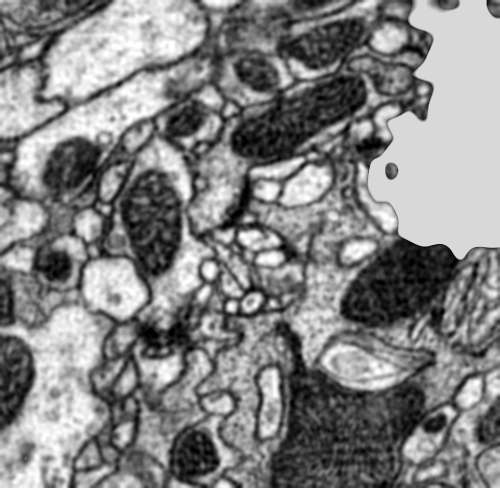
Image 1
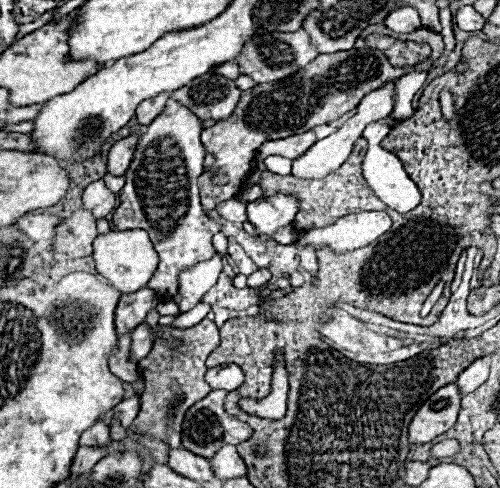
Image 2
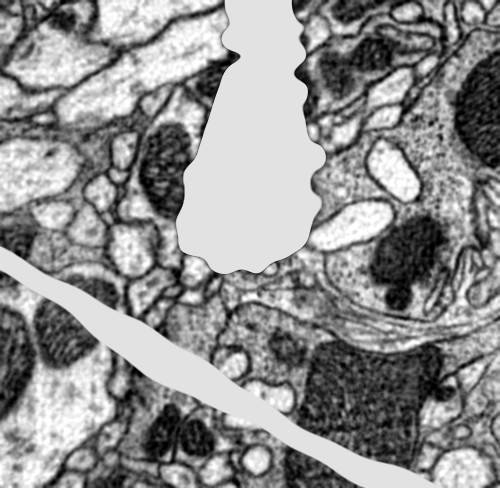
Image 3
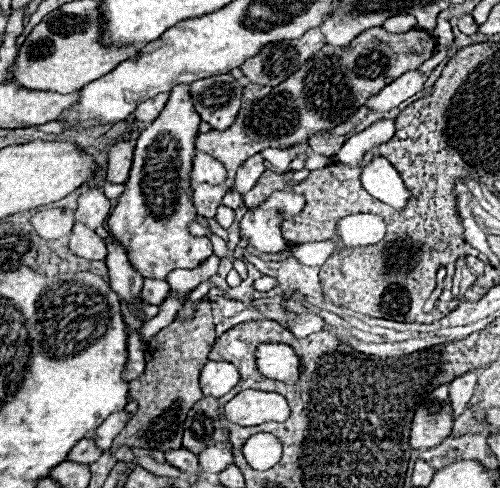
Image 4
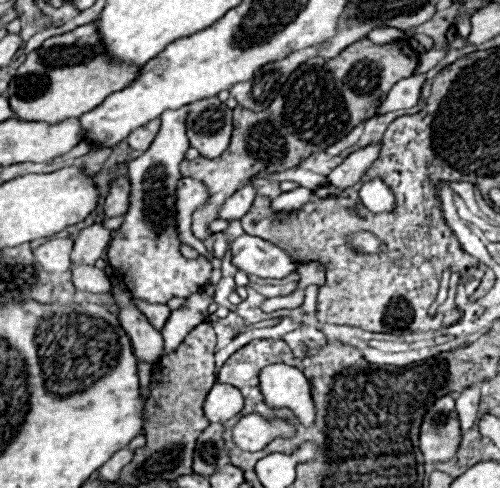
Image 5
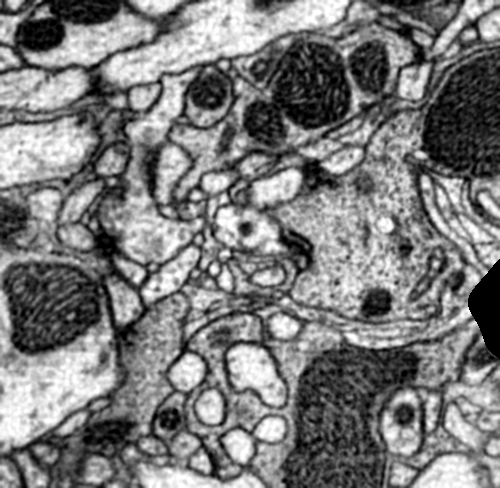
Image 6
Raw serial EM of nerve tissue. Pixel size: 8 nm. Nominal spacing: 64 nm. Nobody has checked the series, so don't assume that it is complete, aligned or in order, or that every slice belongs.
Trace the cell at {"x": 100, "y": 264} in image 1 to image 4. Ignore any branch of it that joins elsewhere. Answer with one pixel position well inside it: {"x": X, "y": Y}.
{"x": 127, "y": 283}

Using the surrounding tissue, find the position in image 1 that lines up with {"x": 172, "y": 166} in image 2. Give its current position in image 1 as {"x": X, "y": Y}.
{"x": 159, "y": 194}

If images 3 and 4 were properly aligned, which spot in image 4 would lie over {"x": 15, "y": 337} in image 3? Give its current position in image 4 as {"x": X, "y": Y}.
{"x": 21, "y": 327}

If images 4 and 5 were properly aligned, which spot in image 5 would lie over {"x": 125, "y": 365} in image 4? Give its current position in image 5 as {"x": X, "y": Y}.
{"x": 133, "y": 395}

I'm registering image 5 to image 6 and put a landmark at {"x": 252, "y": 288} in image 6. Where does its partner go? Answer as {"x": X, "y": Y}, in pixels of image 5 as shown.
{"x": 273, "y": 314}

